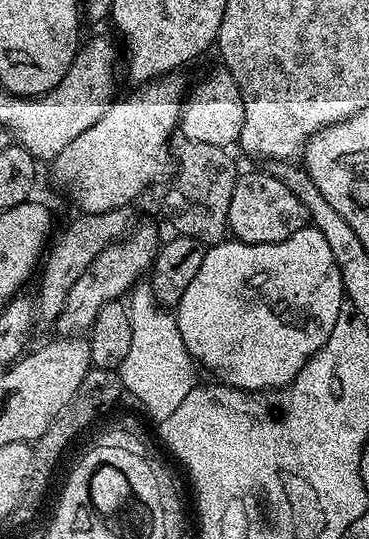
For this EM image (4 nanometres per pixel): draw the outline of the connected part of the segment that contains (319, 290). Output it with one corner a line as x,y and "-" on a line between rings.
307,226
296,230
296,234
292,234
284,242
275,244
246,244
242,240
227,238
221,244
209,245
204,254
204,263
200,265
196,278
192,278
188,290
184,290
184,298
180,298
176,309
176,319
180,338
184,338
184,346
190,351
190,357
203,369
206,367
214,375
211,377
215,381
226,384
229,388
239,388
242,392
269,392
285,388
296,378
296,374
300,374
300,370
304,370
307,360
318,353
320,346
324,346
324,342
328,342
332,334
332,326
336,326
336,318
343,310
344,293
340,266
336,266
336,257
328,246
328,238
324,238
320,230

